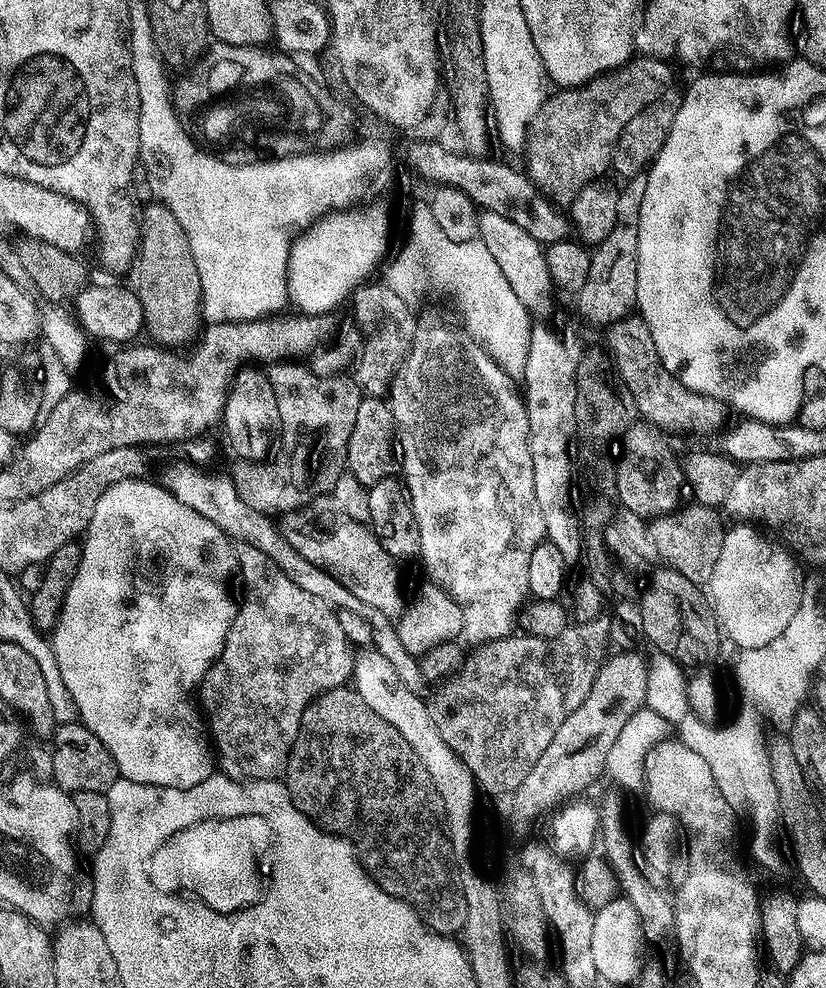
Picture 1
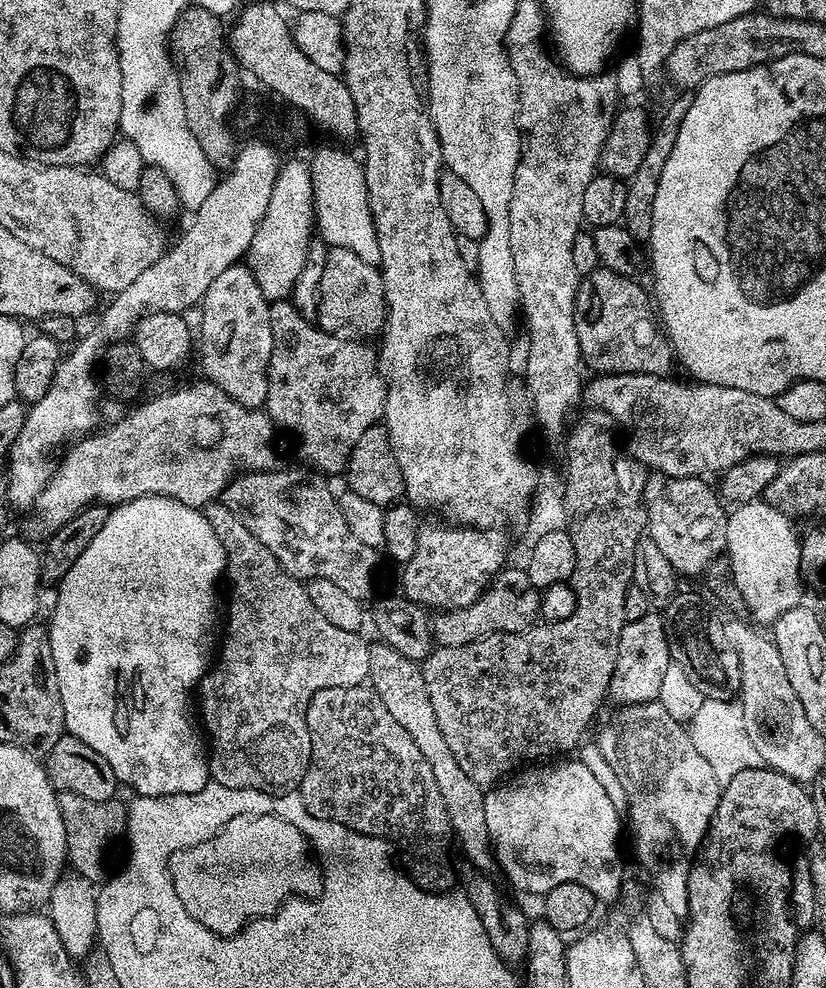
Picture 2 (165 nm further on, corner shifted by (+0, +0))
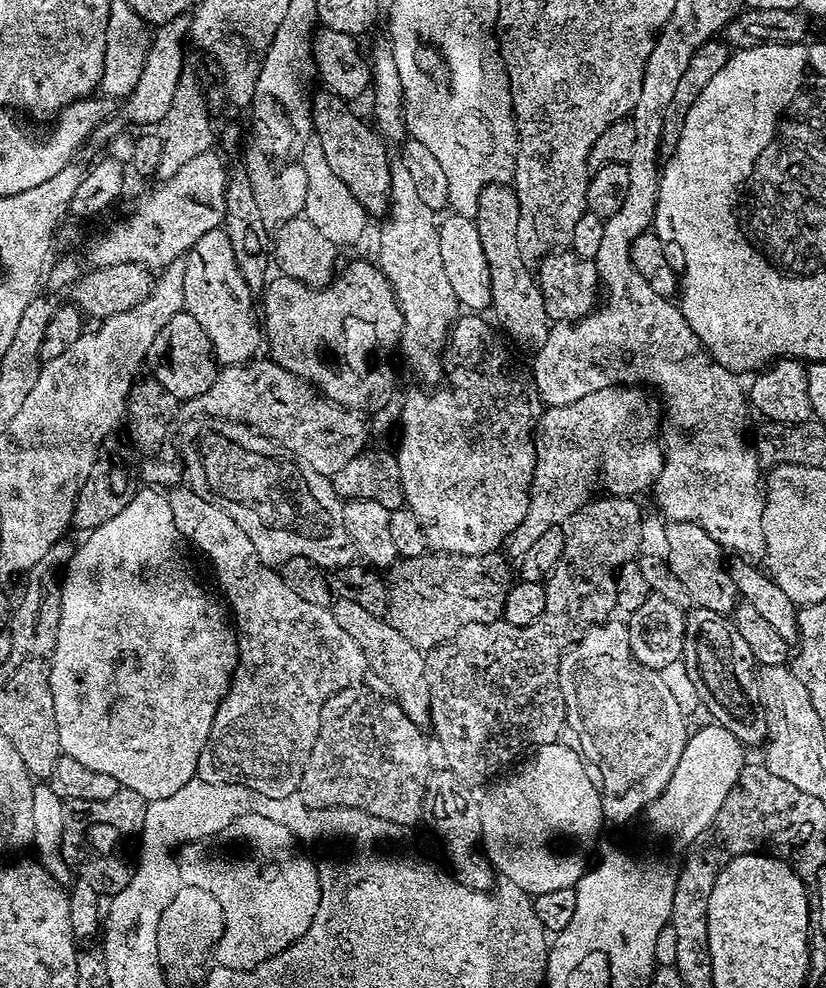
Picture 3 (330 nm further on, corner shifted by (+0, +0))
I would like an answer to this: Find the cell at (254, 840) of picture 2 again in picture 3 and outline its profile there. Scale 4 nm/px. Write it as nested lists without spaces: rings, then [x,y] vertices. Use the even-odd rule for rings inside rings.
[[[246,814],[230,822],[226,830],[207,836],[205,840],[191,840],[180,848],[176,865],[181,881],[198,886],[198,890],[206,890],[206,894],[213,896],[218,906],[222,906],[224,933],[214,949],[214,960],[219,967],[239,972],[254,970],[262,962],[286,950],[294,941],[302,938],[306,930],[310,930],[318,914],[322,880],[316,877],[314,869],[304,868],[292,844],[293,834],[279,818]]]

